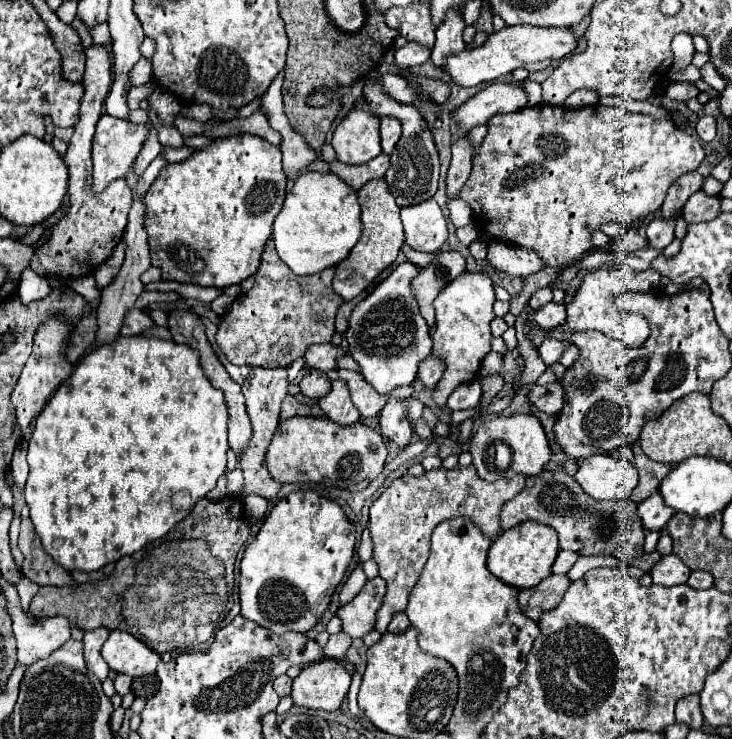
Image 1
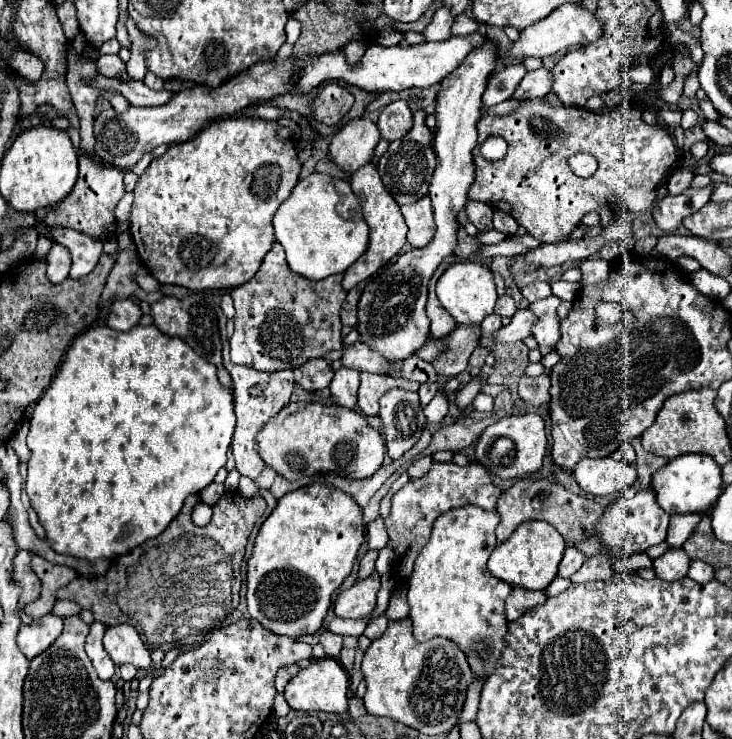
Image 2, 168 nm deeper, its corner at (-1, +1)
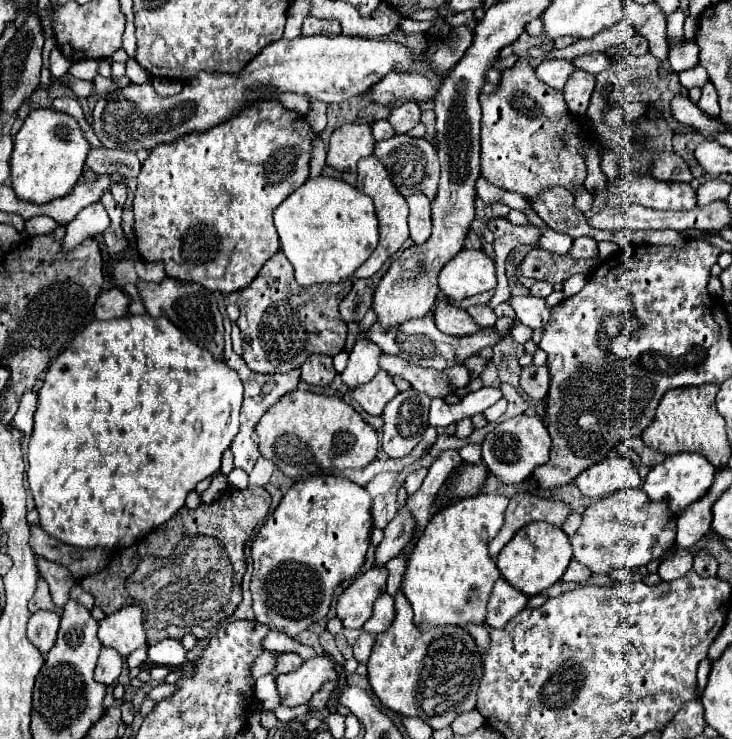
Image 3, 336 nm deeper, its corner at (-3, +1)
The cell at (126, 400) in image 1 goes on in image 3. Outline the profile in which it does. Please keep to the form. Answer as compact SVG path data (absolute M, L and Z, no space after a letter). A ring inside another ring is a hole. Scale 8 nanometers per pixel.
M126 315L122 319L88 323L74 341L50 363L42 389L38 393L38 409L34 413L34 431L30 435L28 447L28 485L36 501L36 509L40 513L40 527L54 539L82 547L130 547L142 541L148 533L156 531L160 525L170 521L170 517L184 507L186 493L192 491L200 481L214 475L220 469L220 461L224 451L230 447L232 439L238 433L238 415L242 407L242 381L224 361L216 361L206 349L200 349L192 343L176 325L172 325L166 317L152 319L150 315Z

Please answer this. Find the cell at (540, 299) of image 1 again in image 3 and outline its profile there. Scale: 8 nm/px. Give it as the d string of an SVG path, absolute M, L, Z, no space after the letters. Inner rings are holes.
M536 281L536 283L530 287L530 295L534 295L534 297L542 297L542 299L548 297L552 291L554 291L552 285L546 283L546 281Z

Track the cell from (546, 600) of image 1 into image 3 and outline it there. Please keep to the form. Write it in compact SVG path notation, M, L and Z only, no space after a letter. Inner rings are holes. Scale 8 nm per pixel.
M498 579L488 603L486 623L490 627L504 627L512 617L516 617L526 607L528 607L528 595L512 587L508 581Z

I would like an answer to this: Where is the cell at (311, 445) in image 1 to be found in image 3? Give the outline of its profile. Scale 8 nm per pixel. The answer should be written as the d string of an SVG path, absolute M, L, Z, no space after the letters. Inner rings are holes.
M292 391L284 395L256 425L258 447L262 457L274 461L278 469L300 479L308 475L310 463L326 469L364 469L376 459L378 433L362 419L362 415L340 397L316 395L310 391Z

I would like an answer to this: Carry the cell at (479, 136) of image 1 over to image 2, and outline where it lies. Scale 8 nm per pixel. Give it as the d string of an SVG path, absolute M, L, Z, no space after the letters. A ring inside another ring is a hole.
M520 64L505 67L497 73L487 84L482 95L485 108L510 99L511 95L525 76L527 70Z

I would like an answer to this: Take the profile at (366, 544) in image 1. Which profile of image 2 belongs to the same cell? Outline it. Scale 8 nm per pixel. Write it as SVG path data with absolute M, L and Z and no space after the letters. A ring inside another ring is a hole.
M378 517L376 521L372 521L368 525L368 547L382 549L382 547L386 547L386 543L388 543L388 533L386 533L382 517Z

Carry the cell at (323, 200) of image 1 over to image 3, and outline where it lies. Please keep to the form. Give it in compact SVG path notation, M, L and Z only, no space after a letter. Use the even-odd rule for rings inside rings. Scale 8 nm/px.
M332 177L308 179L290 193L274 211L274 223L280 235L282 253L292 263L294 277L302 287L336 283L352 277L378 245L378 219L372 199Z

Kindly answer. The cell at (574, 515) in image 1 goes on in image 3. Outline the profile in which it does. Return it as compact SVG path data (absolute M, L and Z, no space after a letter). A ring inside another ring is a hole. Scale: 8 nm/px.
M528 491L516 493L510 499L510 505L506 509L506 517L504 517L504 525L500 529L500 533L492 539L490 543L490 553L492 557L498 557L500 549L514 537L514 533L518 529L522 529L524 525L532 523L532 521L546 521L552 523L556 527L560 527L568 515L572 515L574 509L558 499L544 499L538 495L532 495Z

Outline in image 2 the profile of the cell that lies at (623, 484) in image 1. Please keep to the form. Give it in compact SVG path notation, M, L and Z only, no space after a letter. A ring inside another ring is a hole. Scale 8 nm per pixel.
M582 459L574 467L574 479L580 489L594 497L616 495L622 489L634 485L636 469L626 461L606 459Z

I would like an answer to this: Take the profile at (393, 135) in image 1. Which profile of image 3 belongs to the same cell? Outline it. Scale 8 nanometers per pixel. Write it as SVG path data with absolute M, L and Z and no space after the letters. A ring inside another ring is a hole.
M402 103L394 107L388 115L388 123L394 127L396 135L408 133L412 127L420 123L420 107L418 103Z

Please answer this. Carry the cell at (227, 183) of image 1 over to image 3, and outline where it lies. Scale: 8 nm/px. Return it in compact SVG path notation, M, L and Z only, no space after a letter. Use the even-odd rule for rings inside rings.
M264 99L258 101L252 107L246 107L242 113L234 115L230 121L216 125L204 133L190 133L186 137L180 137L178 141L166 143L166 145L158 145L150 151L150 157L142 163L142 171L138 175L138 189L136 189L136 197L134 197L134 235L136 235L136 245L138 245L138 253L144 261L148 263L162 263L164 271L168 277L178 279L178 281L192 281L192 283L200 283L210 291L220 291L220 293L232 293L232 291L240 291L244 289L262 269L262 265L280 251L280 239L272 221L274 209L294 191L298 189L306 179L308 179L308 163L310 163L310 141L312 141L314 133L310 129L310 125L306 123L306 119L298 113L286 111L282 107L282 103L278 99Z

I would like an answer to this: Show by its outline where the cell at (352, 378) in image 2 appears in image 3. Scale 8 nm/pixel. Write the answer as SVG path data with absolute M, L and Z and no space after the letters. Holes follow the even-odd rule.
M356 341L346 369L340 373L342 383L348 389L356 389L364 383L368 383L378 373L378 359L382 355L382 349L374 343L360 343Z

